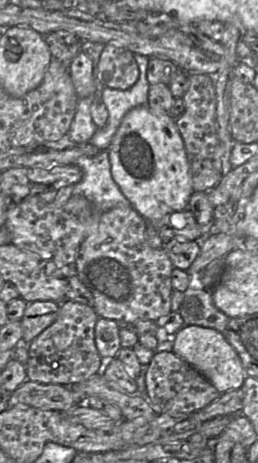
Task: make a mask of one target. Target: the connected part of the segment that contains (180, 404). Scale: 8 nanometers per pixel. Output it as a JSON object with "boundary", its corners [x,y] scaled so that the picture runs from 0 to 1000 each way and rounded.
{"boundary":[[[667,758],[597,765],[566,797],[562,832],[566,862],[605,896],[744,894],[857,853],[779,806]]]}

